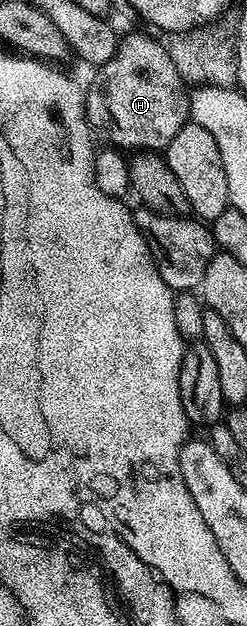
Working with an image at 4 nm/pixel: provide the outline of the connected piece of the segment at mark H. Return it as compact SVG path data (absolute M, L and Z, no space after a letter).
M150 34L123 37L112 58L97 67L94 83L84 90L91 127L110 141L107 143L126 152L165 151L172 136L191 121L191 91L165 45Z

